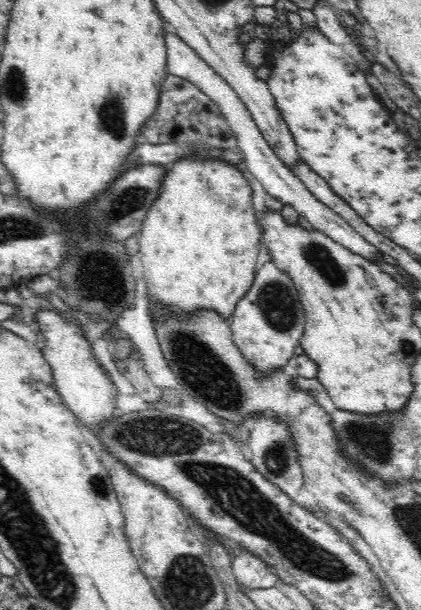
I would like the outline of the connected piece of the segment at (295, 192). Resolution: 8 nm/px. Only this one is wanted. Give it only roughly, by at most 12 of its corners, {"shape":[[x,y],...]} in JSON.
{"shape":[[164,31],[166,69],[211,98],[243,165],[266,193],[327,237],[381,260],[275,155],[243,100],[178,35]]}

